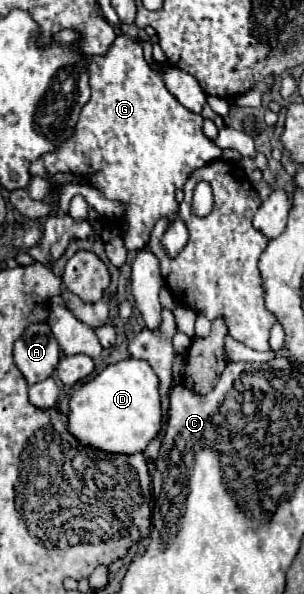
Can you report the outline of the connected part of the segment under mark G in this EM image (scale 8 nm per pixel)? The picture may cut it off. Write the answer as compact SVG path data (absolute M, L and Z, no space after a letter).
M118 34L104 56L86 56L86 62L90 62L92 98L82 108L74 134L66 138L66 142L62 142L56 152L44 154L42 158L34 160L30 164L30 176L52 178L56 174L72 174L96 188L104 198L120 202L124 206L122 222L126 224L122 234L124 248L128 252L140 250L142 246L146 246L154 224L162 216L174 218L178 208L174 192L184 186L194 170L206 166L212 160L218 160L222 156L222 150L202 134L202 116L186 110L166 90L160 74L146 64L142 46L132 38Z

